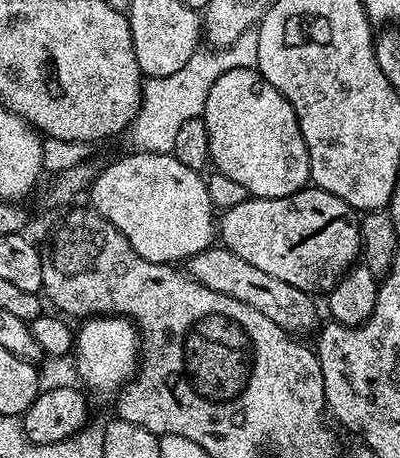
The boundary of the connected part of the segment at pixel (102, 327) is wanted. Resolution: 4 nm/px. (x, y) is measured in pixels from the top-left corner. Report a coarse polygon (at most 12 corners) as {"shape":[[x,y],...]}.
{"shape":[[122,316],[88,318],[75,370],[92,395],[135,377],[141,335]]}

